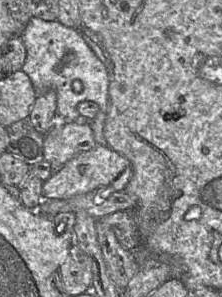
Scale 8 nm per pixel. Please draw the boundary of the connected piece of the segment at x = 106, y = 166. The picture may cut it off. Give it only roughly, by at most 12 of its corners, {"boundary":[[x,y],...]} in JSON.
{"boundary":[[96,145],[43,182],[43,200],[123,191],[130,161]]}

